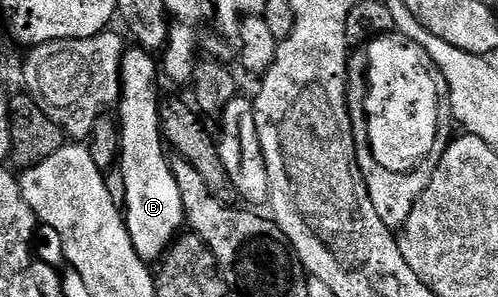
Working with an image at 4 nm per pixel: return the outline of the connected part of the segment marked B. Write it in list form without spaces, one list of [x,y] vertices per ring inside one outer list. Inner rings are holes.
[[[140,48],[126,49],[121,58],[121,100],[119,125],[121,127],[121,157],[119,171],[125,185],[123,213],[131,232],[131,244],[144,262],[153,264],[164,259],[168,249],[186,225],[179,184],[175,184],[170,159],[165,159],[167,146],[161,132],[162,94],[157,87],[159,62],[152,53]]]

